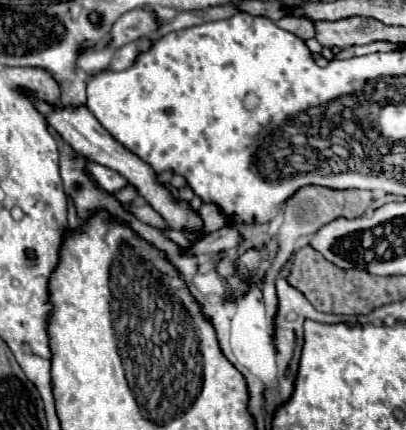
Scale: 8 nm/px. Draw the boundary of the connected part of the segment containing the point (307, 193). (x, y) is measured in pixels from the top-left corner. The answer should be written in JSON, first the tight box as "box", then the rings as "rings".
{"box":[262,185,372,329],"rings":[[[310,185],[310,187],[302,187],[292,199],[286,201],[284,205],[284,223],[276,235],[276,255],[272,257],[266,277],[262,281],[262,291],[264,291],[264,305],[266,305],[266,313],[270,319],[270,329],[272,329],[272,319],[276,313],[276,291],[274,291],[274,279],[280,271],[280,267],[290,259],[290,255],[300,247],[300,237],[312,237],[322,225],[338,219],[338,217],[346,217],[346,219],[354,219],[364,215],[370,205],[372,205],[372,193],[370,191],[362,191],[362,189],[346,189],[346,191],[334,191],[334,189],[326,189],[326,187],[318,187],[318,185]]]}

